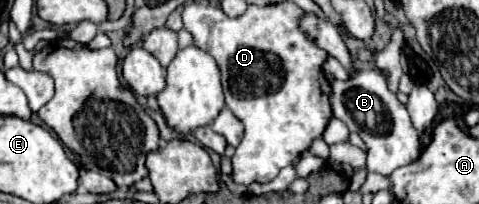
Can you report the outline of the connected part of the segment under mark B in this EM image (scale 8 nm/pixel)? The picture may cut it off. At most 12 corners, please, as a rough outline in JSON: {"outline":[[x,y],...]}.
{"outline":[[377,69],[331,83],[333,117],[361,135],[367,169],[421,155],[409,111]]}

